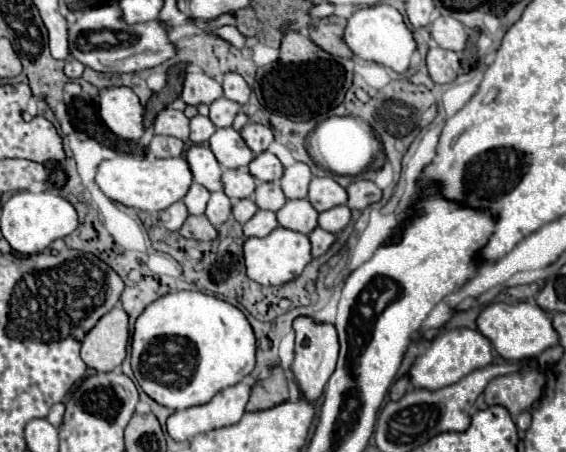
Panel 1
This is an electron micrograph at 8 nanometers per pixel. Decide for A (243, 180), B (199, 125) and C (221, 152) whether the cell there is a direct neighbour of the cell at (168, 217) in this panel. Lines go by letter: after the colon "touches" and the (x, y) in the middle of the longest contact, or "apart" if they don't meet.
A: apart
B: apart
C: apart

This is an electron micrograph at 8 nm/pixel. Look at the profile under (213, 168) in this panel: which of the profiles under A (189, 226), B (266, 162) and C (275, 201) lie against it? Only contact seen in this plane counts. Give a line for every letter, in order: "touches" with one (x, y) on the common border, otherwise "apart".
A: apart
B: apart
C: apart

